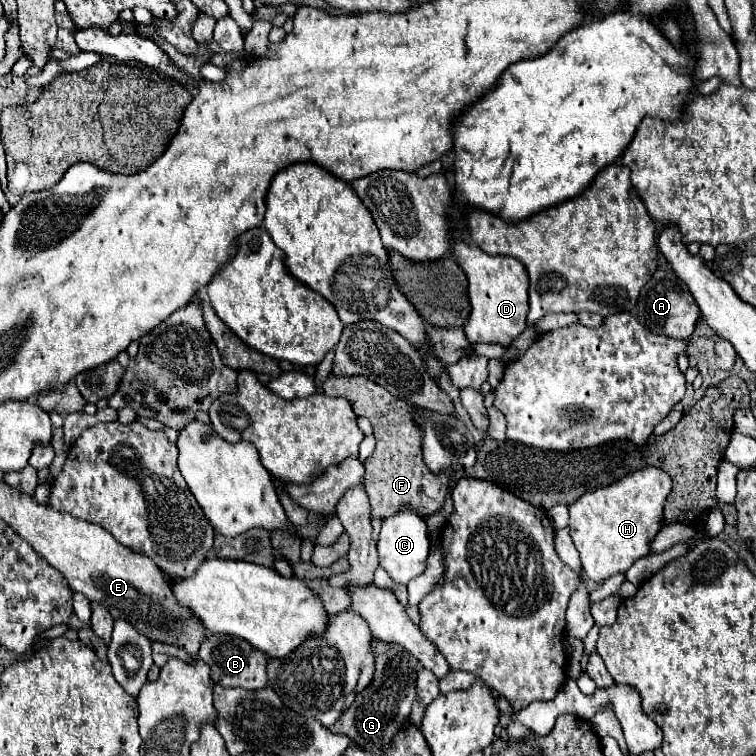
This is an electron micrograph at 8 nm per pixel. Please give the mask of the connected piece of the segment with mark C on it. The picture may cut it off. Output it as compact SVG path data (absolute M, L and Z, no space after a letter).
M403 509L401 513L383 519L377 551L379 551L379 565L389 573L389 577L395 583L407 585L411 579L421 575L427 567L427 555L429 555L429 537L423 517L417 515L415 511Z

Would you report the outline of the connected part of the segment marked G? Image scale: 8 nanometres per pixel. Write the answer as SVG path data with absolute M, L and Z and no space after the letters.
M373 639L371 649L373 649L373 655L375 655L373 681L361 693L357 693L351 707L347 711L343 711L343 715L335 721L331 731L333 733L343 733L343 735L355 739L355 743L361 749L379 751L383 745L387 745L393 739L393 735L397 733L403 719L411 713L411 705L417 697L415 681L417 681L419 661L409 651L405 651L403 647L393 645L393 643Z

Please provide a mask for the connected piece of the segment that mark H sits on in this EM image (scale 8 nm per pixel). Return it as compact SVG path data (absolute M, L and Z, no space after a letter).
M647 467L571 503L567 529L589 579L601 583L615 573L625 573L639 557L649 555L649 545L659 533L659 521L669 491L669 475L657 467Z

